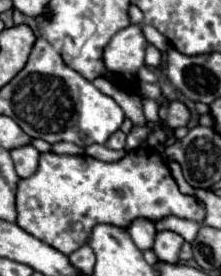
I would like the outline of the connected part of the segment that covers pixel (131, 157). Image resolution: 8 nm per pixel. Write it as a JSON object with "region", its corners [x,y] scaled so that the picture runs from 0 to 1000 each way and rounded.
{"region":[[[615,536],[579,551],[552,580],[534,587],[452,587],[416,565],[271,565],[244,551],[199,551],[181,558],[181,594],[172,616],[136,645],[90,645],[81,652],[81,688],[72,688],[72,812],[145,848],[154,862],[190,870],[199,884],[235,891],[244,906],[271,906],[281,920],[326,920],[362,884],[326,877],[317,862],[317,819],[335,804],[371,804],[380,833],[407,841],[434,812],[507,812],[570,826],[606,790],[670,790],[688,804],[742,790],[742,783],[805,783],[878,804],[923,797],[923,754],[896,739],[878,710],[824,703],[805,688],[796,652],[769,630],[769,609],[751,587],[724,572],[724,558],[697,536]]]}

